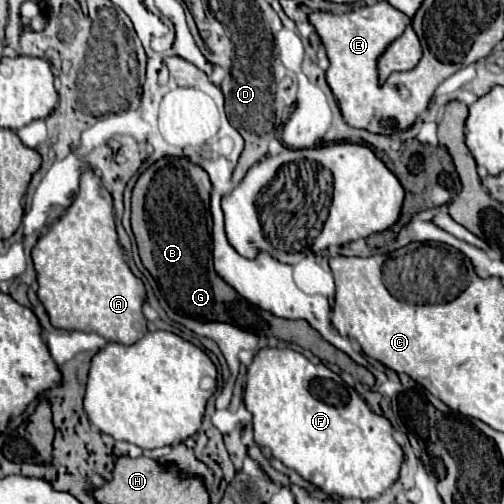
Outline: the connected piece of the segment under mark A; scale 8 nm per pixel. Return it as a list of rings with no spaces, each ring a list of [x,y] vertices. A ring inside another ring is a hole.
[[[85,170],[81,174],[81,186],[75,196],[75,202],[69,206],[65,216],[55,226],[51,226],[51,230],[45,236],[39,238],[39,242],[31,250],[31,256],[35,262],[39,282],[37,296],[45,304],[45,310],[55,328],[95,332],[109,342],[125,346],[135,344],[147,334],[147,320],[141,312],[141,306],[145,302],[145,286],[129,270],[123,258],[123,248],[119,246],[115,232],[113,198],[103,186],[101,178],[97,178],[91,170]]]

